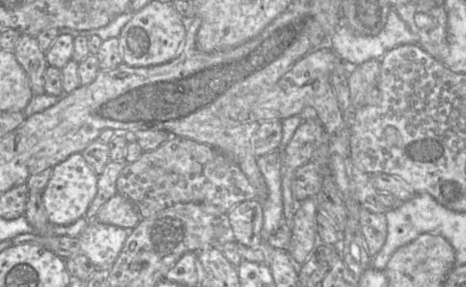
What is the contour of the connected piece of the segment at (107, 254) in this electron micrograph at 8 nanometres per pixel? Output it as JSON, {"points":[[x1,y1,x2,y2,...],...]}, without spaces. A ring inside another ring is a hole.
{"points":[[91,220,78,236,81,251,97,269,110,269,131,230]]}

